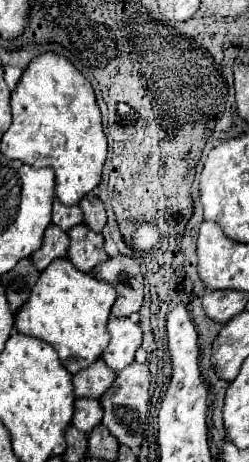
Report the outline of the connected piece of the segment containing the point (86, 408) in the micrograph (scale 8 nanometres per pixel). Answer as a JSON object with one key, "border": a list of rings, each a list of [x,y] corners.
{"border":[[[77,399],[75,401],[75,409],[73,409],[73,425],[83,431],[89,433],[95,425],[101,423],[103,417],[103,409],[99,405],[97,399]]]}

